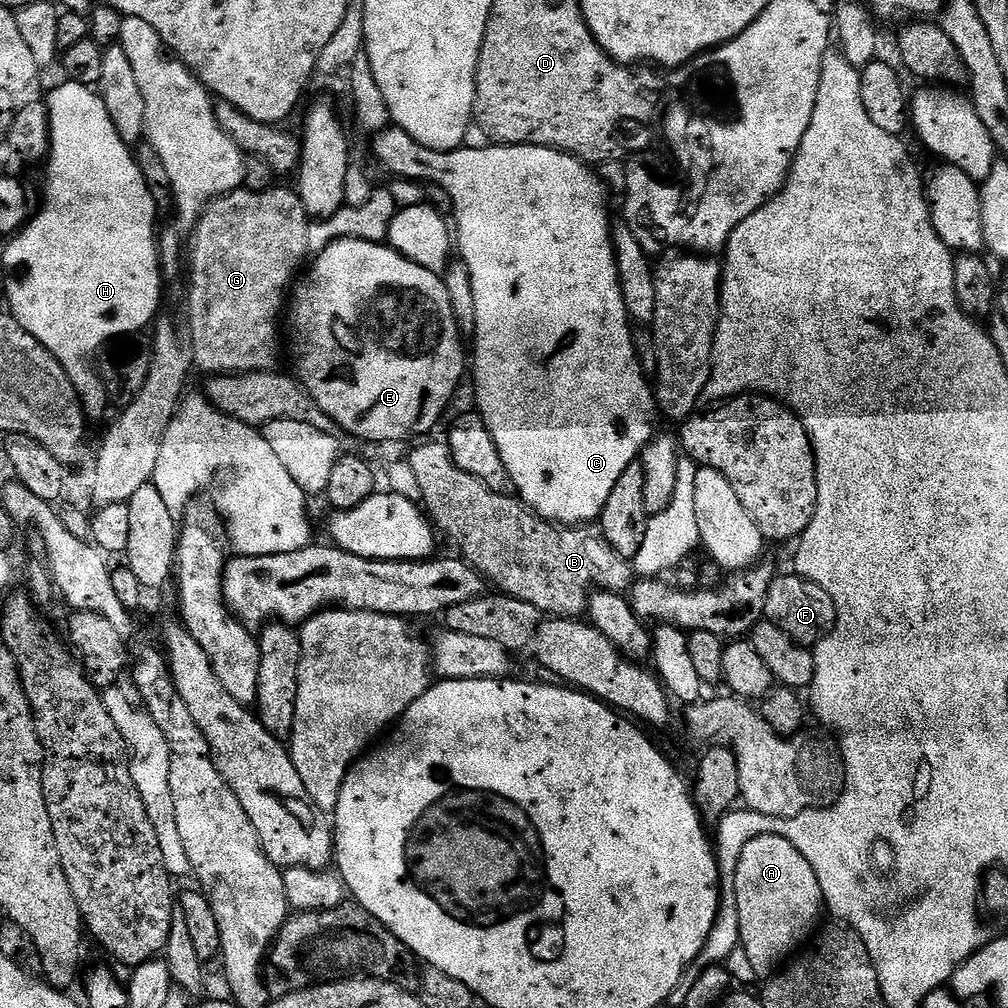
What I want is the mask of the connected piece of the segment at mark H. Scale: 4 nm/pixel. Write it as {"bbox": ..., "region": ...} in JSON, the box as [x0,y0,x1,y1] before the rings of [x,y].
{"bbox":[4,82,160,417],"region":[[[63,82],[46,98],[48,109],[48,124],[51,132],[51,151],[47,157],[48,181],[42,188],[42,194],[48,199],[44,212],[40,212],[40,220],[29,219],[28,223],[7,241],[4,248],[4,296],[8,299],[7,311],[19,324],[24,327],[68,372],[68,381],[80,396],[80,405],[84,407],[85,417],[100,416],[110,408],[108,387],[104,385],[104,377],[100,375],[94,357],[105,347],[104,343],[115,341],[117,338],[136,334],[139,328],[151,325],[157,319],[156,311],[160,308],[160,254],[158,251],[158,213],[156,203],[146,186],[146,178],[142,178],[142,170],[136,165],[133,149],[122,142],[118,130],[114,130],[114,122],[110,122],[110,114],[106,114],[106,106],[102,102],[99,91],[87,88],[85,84]]]}

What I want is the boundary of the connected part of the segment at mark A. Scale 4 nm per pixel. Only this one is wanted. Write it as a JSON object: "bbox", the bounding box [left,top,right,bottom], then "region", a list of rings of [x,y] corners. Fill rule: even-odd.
{"bbox":[730,836,826,977],"region":[[[759,836],[754,842],[746,842],[746,850],[742,850],[742,858],[738,858],[736,876],[730,887],[736,892],[742,953],[754,975],[771,977],[817,931],[820,911],[823,913],[826,908],[822,886],[818,886],[818,874],[814,874],[810,862],[806,862],[795,844],[784,836]]]}

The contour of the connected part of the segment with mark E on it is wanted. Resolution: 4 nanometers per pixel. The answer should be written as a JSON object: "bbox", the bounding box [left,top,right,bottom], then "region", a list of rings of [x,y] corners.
{"bbox":[286,237,464,440],"region":[[[346,237],[326,246],[321,252],[315,253],[312,269],[308,272],[308,280],[295,285],[290,292],[290,307],[286,312],[286,324],[292,327],[292,352],[300,359],[298,379],[308,389],[310,398],[330,414],[337,429],[341,433],[349,432],[360,440],[404,440],[407,436],[420,436],[423,432],[433,431],[440,417],[449,411],[448,403],[464,376],[464,344],[454,310],[450,310],[450,294],[446,294],[443,279],[437,273],[426,270],[414,262],[410,262],[402,254],[398,254],[387,243],[355,240]]]}

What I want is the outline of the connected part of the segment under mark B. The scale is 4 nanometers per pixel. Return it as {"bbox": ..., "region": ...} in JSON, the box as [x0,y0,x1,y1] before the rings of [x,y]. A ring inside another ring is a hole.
{"bbox":[406,443,634,618],"region":[[[447,443],[420,444],[412,453],[407,453],[406,459],[410,470],[414,470],[422,508],[429,521],[443,539],[445,536],[460,551],[457,552],[459,559],[479,572],[491,587],[493,584],[497,593],[513,596],[552,618],[580,618],[587,613],[588,597],[594,590],[624,594],[631,589],[634,573],[630,561],[613,550],[599,527],[591,523],[565,526],[542,519],[525,508],[515,495],[490,490],[478,482],[478,478],[466,474],[466,470],[458,470],[450,458]]]}

